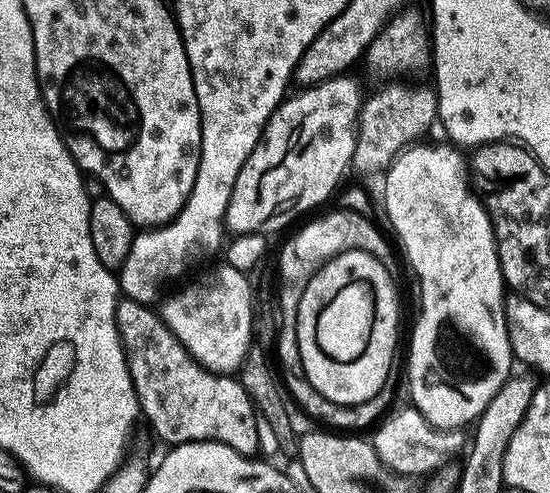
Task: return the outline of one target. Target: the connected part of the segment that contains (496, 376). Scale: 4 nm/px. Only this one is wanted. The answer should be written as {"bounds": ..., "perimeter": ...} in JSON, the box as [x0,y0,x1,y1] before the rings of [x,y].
{"bounds":[382,143,516,430],"perimeter":[[[414,143],[402,150],[389,169],[385,170],[386,186],[382,189],[382,201],[386,204],[386,217],[390,220],[390,225],[394,228],[394,233],[398,236],[398,241],[402,244],[402,249],[406,252],[406,261],[414,268],[414,273],[418,276],[418,285],[422,288],[422,310],[418,313],[418,322],[414,325],[414,334],[410,337],[410,366],[406,373],[410,376],[410,397],[413,408],[441,429],[465,430],[471,423],[477,422],[478,417],[492,403],[492,395],[500,391],[500,387],[512,376],[512,367],[516,362],[512,343],[508,339],[508,325],[506,323],[506,298],[508,296],[508,286],[502,280],[502,268],[498,258],[498,244],[494,238],[494,228],[490,222],[490,217],[486,214],[486,207],[483,198],[476,192],[472,184],[472,173],[468,168],[467,158],[462,158],[463,150],[453,144],[446,145],[422,145],[426,143]]]}

